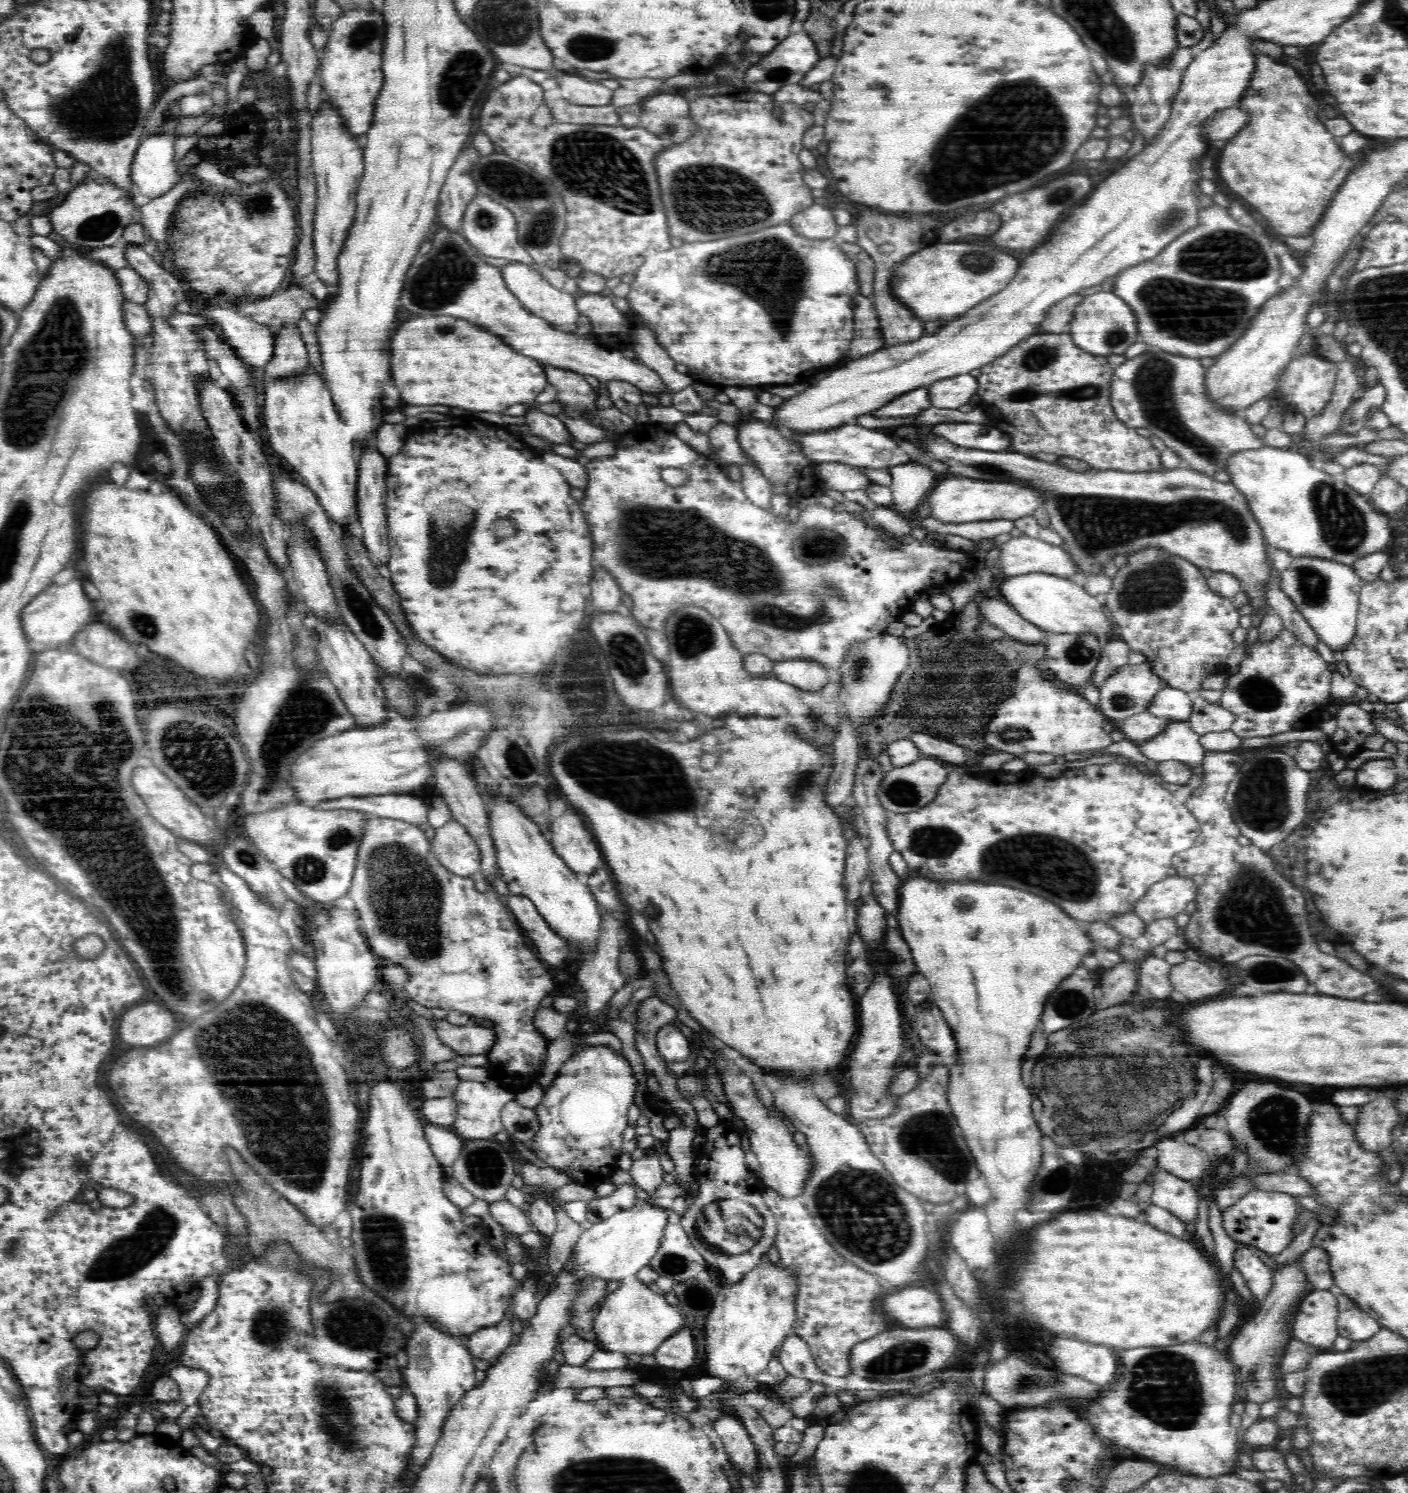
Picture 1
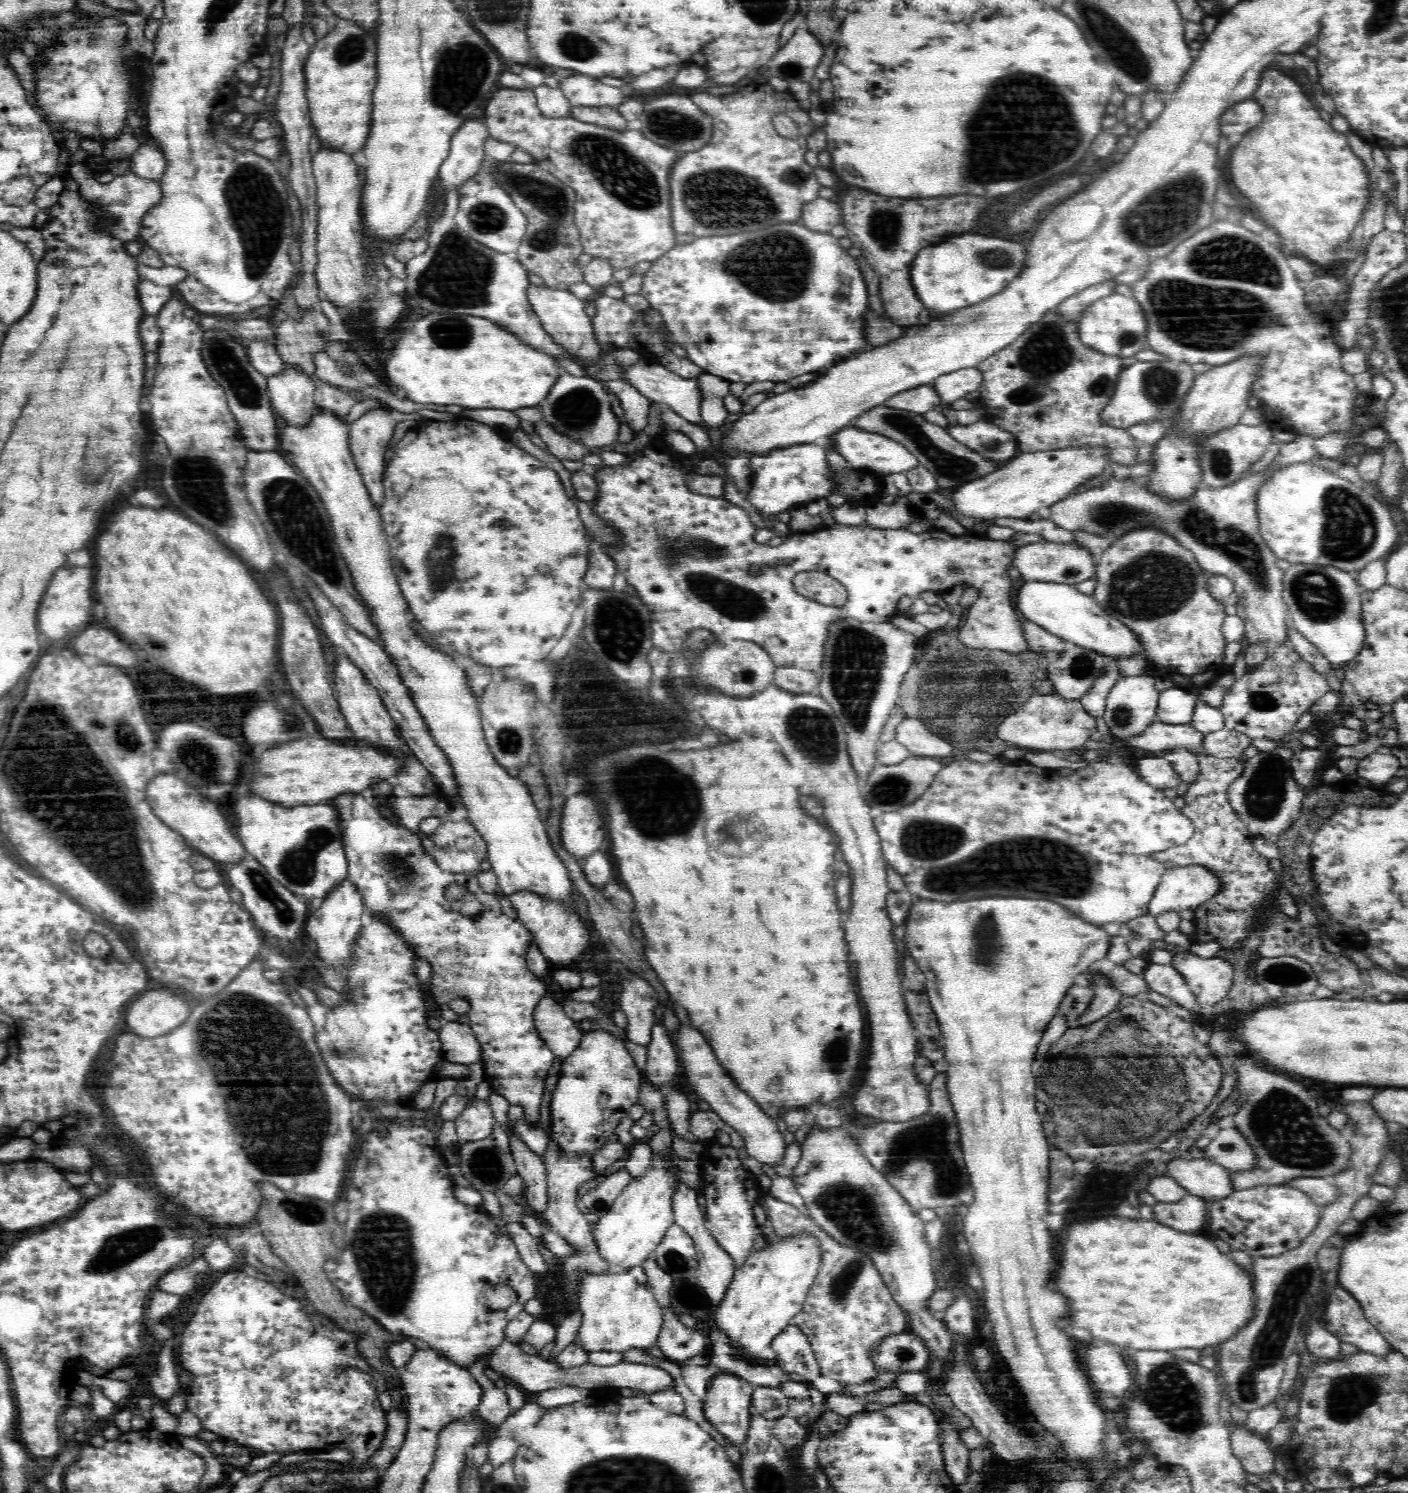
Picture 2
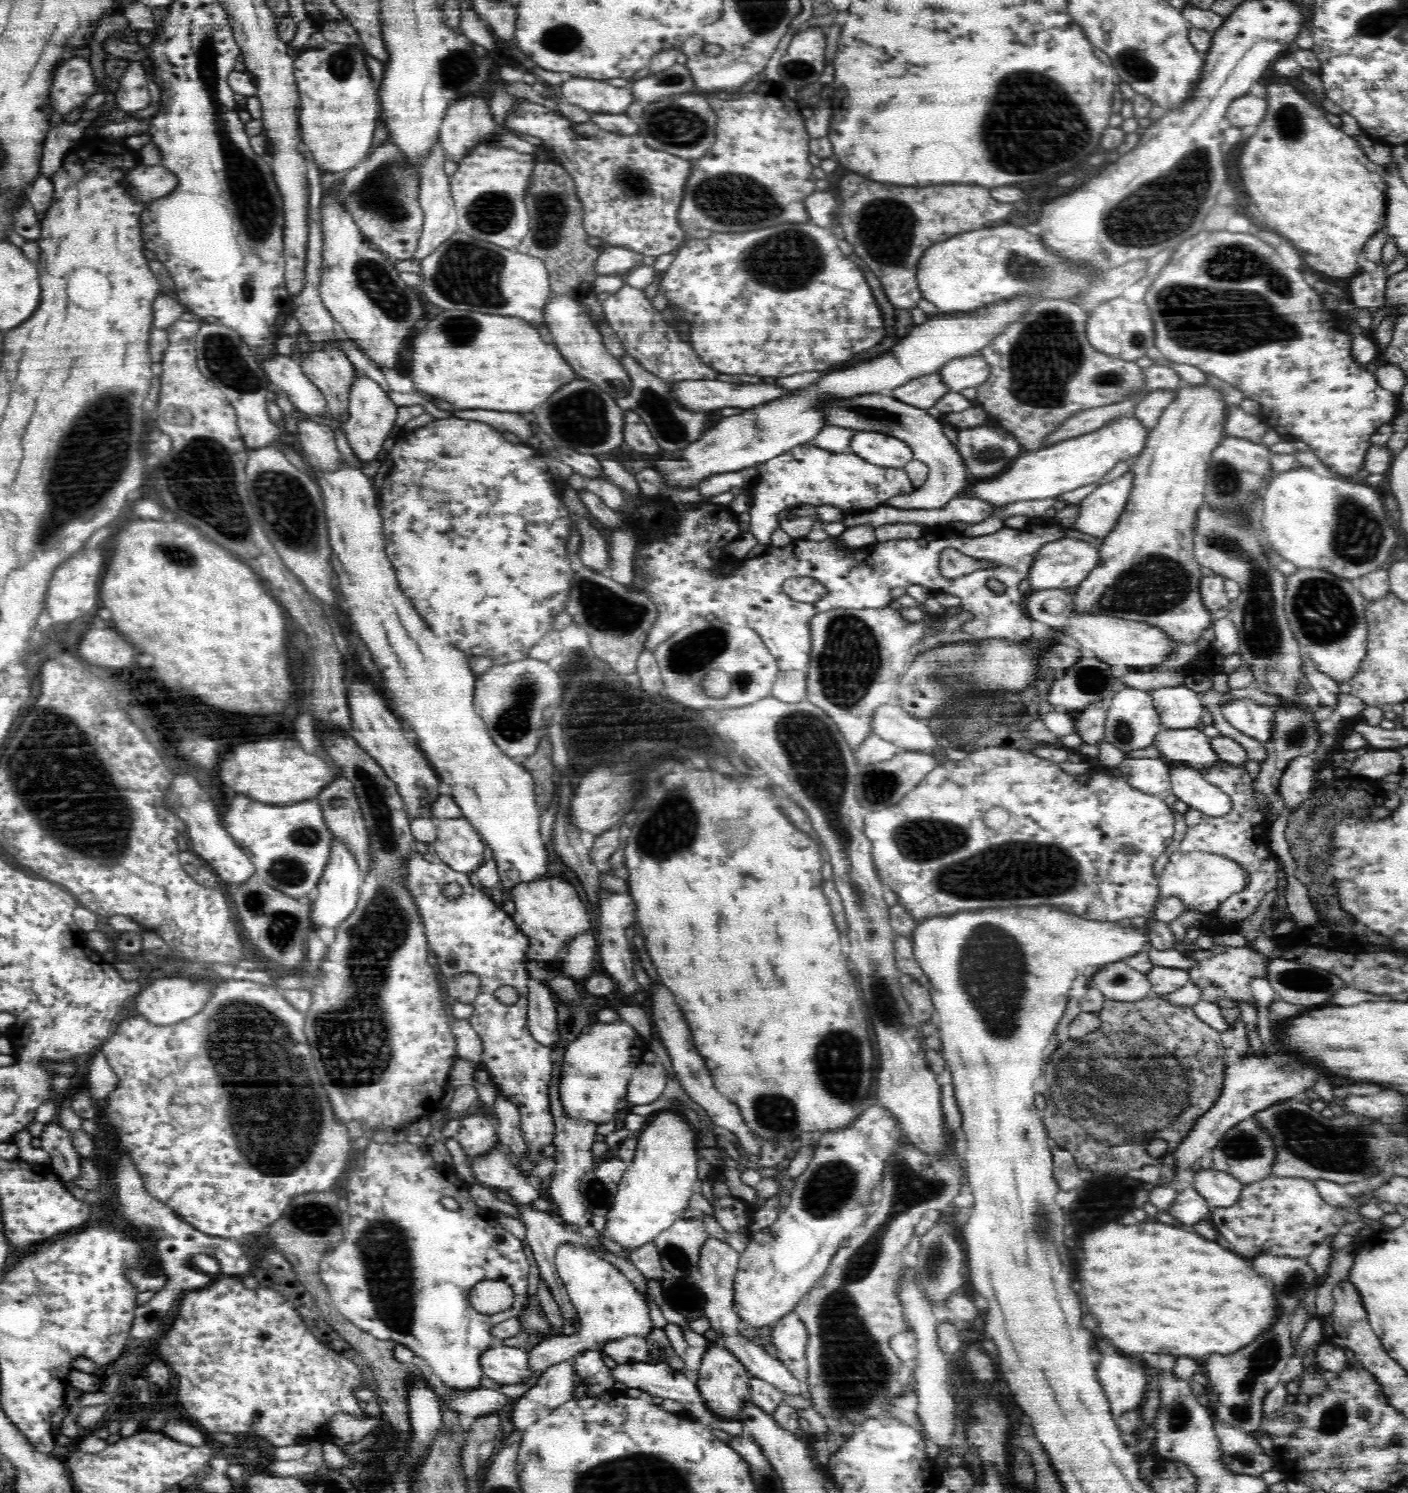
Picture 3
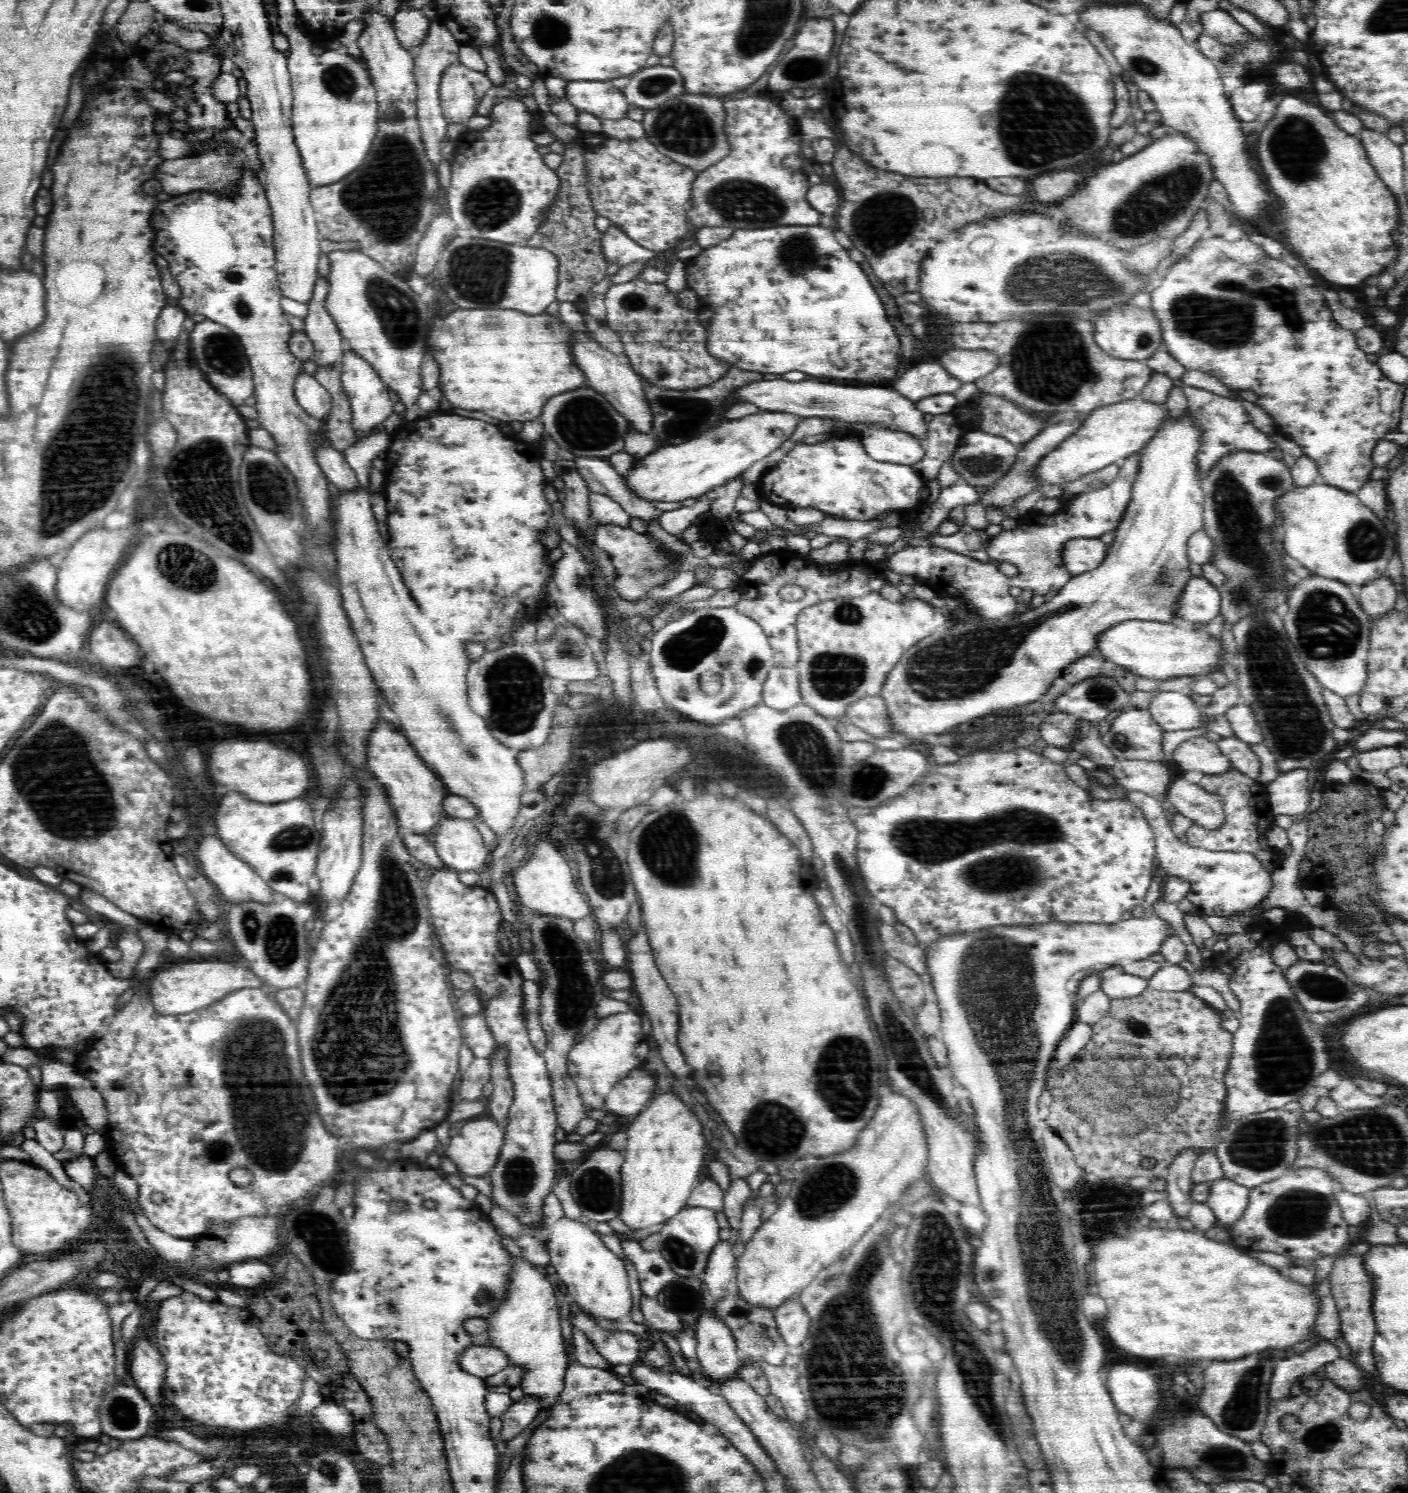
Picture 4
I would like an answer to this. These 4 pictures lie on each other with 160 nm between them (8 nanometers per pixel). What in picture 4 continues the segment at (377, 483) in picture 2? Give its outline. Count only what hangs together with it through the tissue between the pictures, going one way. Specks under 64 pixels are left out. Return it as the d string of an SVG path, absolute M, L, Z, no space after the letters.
M347 347L346 351L350 352L342 354L340 360L341 381L351 404L354 429L358 435L364 435L365 438L372 435L369 434L372 427L377 423L382 424L394 413L394 402L388 397L388 385L384 384L379 374L376 374L374 367L355 351L349 350Z

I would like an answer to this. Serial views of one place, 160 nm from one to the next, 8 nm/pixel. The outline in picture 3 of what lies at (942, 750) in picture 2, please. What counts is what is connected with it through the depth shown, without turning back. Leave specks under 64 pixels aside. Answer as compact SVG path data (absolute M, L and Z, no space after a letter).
M892 701L878 706L872 714L872 732L901 750L930 752L936 748L930 730L928 723L909 716Z

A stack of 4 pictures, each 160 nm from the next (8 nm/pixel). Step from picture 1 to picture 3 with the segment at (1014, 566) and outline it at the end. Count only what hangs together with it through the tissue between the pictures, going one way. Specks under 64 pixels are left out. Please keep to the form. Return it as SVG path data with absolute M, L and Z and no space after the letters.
M1063 538L1044 545L1034 558L1028 580L1032 590L1065 589L1070 591L1077 587L1096 567L1100 557L1099 551L1090 543L1079 539Z

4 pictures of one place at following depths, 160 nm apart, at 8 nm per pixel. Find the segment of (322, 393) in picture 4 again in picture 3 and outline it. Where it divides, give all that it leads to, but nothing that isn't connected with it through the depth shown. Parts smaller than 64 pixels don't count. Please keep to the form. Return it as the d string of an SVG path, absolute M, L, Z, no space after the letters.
M294 356L269 358L261 366L272 387L284 392L296 410L324 417L327 402L322 391L302 372Z

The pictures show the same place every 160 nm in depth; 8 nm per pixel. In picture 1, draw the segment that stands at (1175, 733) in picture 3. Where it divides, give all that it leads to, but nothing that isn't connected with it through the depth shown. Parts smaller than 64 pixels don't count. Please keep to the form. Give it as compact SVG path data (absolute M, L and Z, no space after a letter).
M1150 711L1134 715L1124 722L1112 722L1113 728L1121 731L1125 738L1134 742L1144 742L1158 736L1169 725L1168 717L1154 716Z

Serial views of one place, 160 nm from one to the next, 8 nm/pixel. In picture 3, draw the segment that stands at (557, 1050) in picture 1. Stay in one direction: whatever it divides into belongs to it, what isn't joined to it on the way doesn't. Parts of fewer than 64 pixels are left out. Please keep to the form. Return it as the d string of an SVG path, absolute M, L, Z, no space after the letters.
M530 979L528 982L527 1025L532 1037L551 1048L558 1042L556 1009L550 987L545 981Z

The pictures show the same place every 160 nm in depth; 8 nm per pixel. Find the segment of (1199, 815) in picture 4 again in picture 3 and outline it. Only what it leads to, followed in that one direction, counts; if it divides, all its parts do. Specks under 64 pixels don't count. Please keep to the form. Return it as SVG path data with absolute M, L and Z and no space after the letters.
M1176 764L1171 768L1172 795L1187 804L1213 816L1223 815L1232 808L1231 799L1220 788L1209 784L1196 768L1188 764Z

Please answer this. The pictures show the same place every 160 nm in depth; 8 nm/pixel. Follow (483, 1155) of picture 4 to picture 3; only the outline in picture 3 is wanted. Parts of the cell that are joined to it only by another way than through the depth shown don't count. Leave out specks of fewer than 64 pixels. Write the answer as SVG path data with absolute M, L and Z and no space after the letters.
M474 1113L461 1116L461 1125L455 1138L462 1145L462 1149L464 1149L470 1160L475 1156L486 1154L486 1152L498 1144L499 1140L496 1133L496 1125L490 1123L484 1115Z

